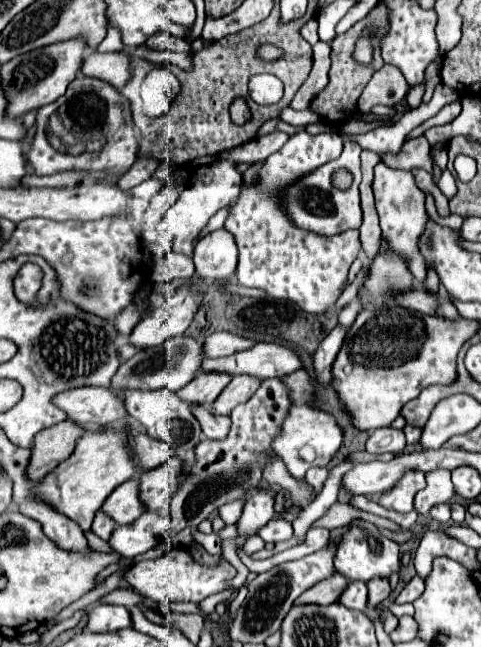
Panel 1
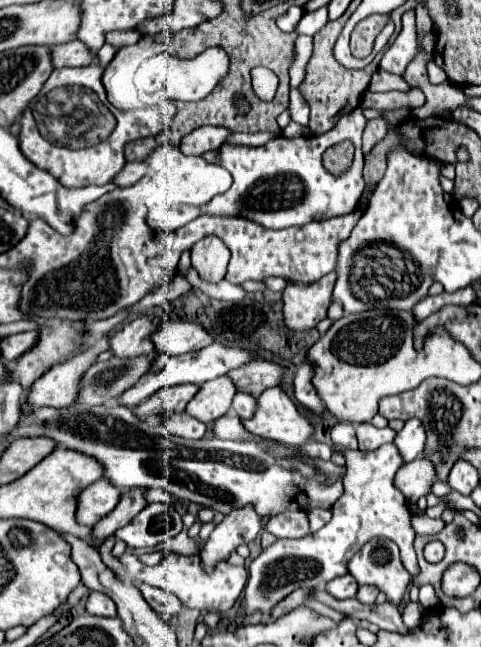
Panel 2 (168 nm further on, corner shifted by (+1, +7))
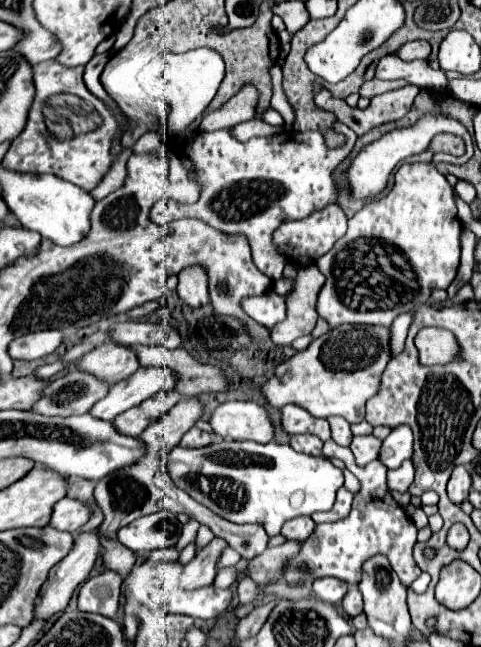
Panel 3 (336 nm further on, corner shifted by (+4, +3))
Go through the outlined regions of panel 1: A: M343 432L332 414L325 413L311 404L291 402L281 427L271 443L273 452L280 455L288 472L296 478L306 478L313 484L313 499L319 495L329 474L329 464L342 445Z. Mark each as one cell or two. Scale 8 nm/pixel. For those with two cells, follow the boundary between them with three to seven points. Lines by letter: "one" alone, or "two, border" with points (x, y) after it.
A: two, border (328, 466), (313, 465), (305, 473), (305, 477)

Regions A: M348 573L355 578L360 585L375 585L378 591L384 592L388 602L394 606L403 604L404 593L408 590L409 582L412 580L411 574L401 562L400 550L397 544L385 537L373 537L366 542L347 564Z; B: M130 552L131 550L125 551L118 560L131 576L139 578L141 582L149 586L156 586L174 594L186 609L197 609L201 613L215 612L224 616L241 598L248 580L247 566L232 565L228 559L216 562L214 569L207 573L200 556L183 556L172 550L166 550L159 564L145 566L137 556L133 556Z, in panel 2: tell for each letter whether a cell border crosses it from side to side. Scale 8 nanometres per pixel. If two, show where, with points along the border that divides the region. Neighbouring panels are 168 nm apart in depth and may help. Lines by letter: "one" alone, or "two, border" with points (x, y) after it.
A: one
B: one

